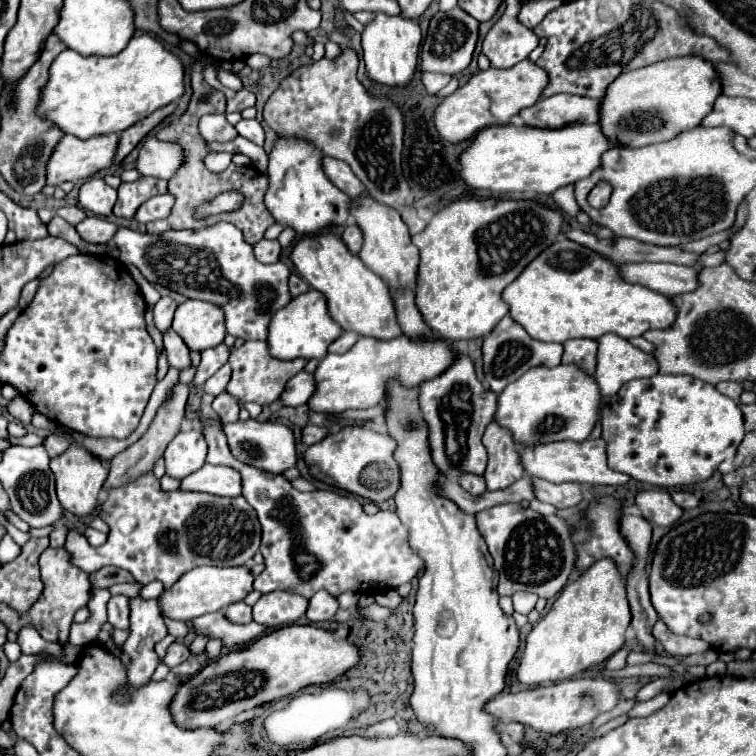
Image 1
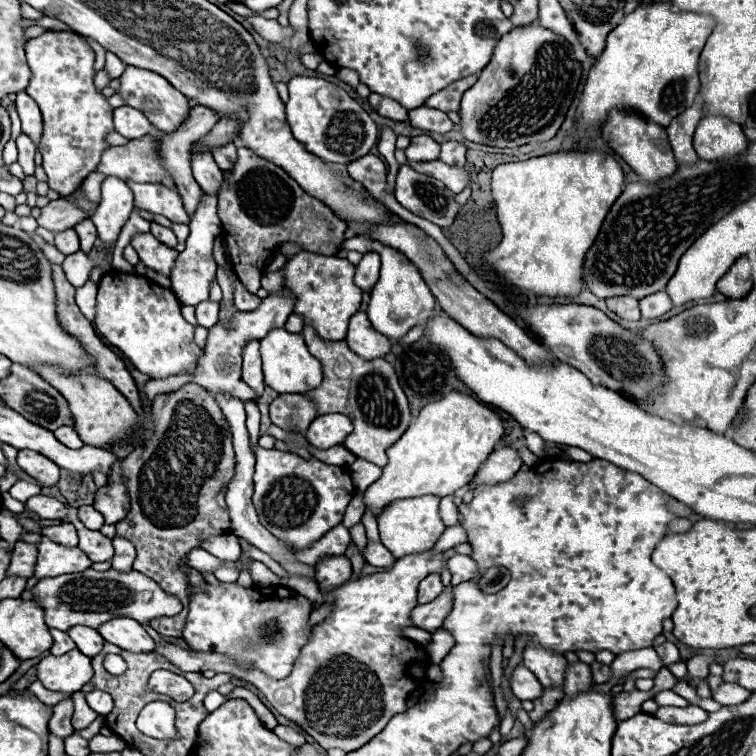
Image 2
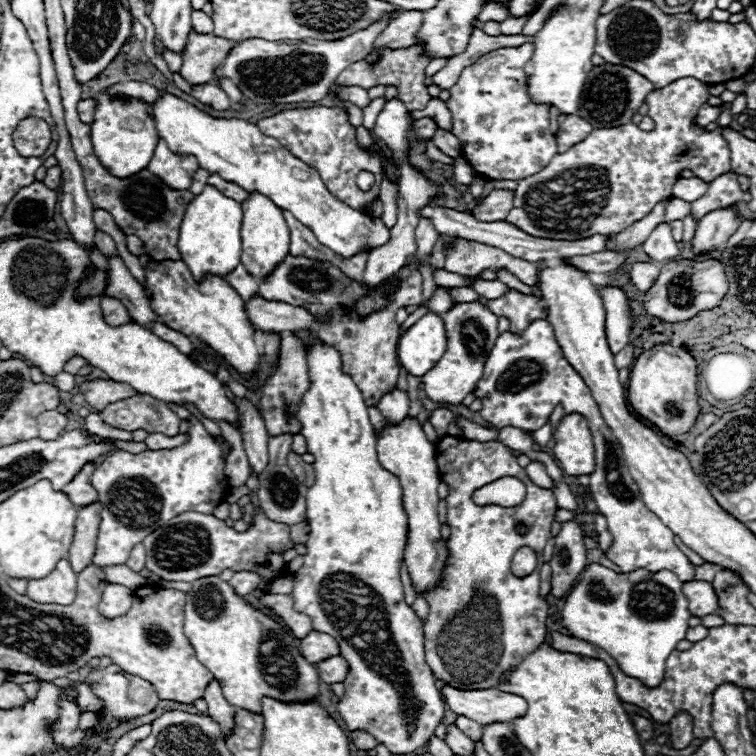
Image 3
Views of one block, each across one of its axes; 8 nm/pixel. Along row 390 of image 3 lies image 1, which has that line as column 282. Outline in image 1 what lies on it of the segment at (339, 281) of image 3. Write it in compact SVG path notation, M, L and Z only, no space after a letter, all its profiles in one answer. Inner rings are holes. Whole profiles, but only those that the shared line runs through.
M244 342L240 348L232 350L230 356L230 366L232 366L232 378L228 382L228 392L234 392L236 398L240 398L242 402L258 402L258 404L270 404L274 400L278 400L278 396L284 390L286 380L290 380L292 374L302 372L302 368L306 366L306 360L276 360L270 356L266 342Z

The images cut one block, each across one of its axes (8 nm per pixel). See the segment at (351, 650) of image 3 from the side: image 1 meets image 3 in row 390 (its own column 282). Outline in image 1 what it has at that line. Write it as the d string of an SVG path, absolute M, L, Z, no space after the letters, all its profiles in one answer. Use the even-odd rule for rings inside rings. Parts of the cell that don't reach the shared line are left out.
M308 290L296 298L292 298L284 308L280 308L270 324L268 324L268 348L270 354L278 360L294 360L294 358L306 358L306 360L322 360L324 350L340 336L342 330L336 326L336 322L326 312L326 300L320 292Z

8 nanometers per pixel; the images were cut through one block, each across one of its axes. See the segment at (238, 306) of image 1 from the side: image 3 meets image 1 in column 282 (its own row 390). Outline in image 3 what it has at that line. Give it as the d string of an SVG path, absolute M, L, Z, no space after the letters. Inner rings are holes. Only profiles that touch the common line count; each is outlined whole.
M284 334L282 342L280 342L278 364L276 364L272 376L266 380L264 390L262 390L264 394L260 398L262 414L266 418L266 426L268 426L270 436L276 436L282 432L292 432L292 434L300 432L300 422L296 420L296 410L298 410L298 404L300 404L304 392L308 390L308 384L310 384L310 378L308 378L308 366L306 366L306 348L292 334ZM286 404L290 404L290 408L292 408L292 414L290 414L292 420L290 422L286 420L286 414L284 414Z

